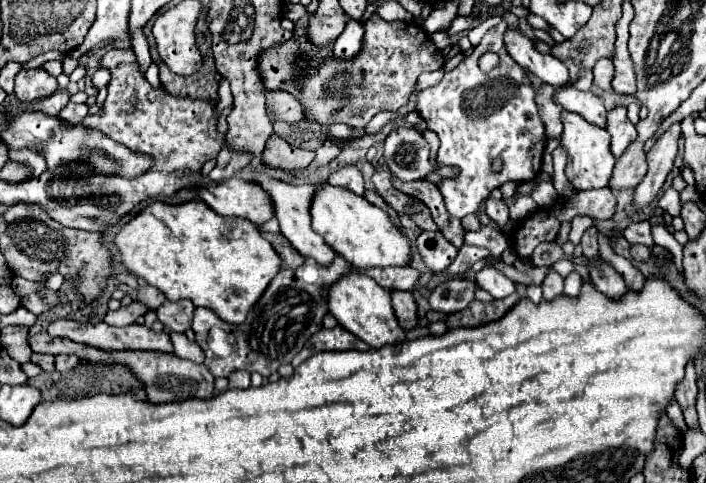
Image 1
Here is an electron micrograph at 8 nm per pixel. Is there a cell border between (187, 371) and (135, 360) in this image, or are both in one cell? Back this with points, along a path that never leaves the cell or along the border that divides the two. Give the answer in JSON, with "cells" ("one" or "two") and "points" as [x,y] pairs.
{"cells":"one","points":[[162,362]]}

